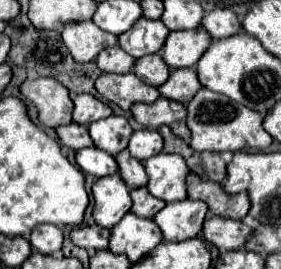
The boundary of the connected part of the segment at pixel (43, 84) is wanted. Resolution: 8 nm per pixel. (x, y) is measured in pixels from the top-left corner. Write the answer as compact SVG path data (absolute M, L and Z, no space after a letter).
M49 77L27 79L19 87L21 95L29 99L39 113L39 121L47 127L61 127L71 121L73 103L69 99L67 89Z

